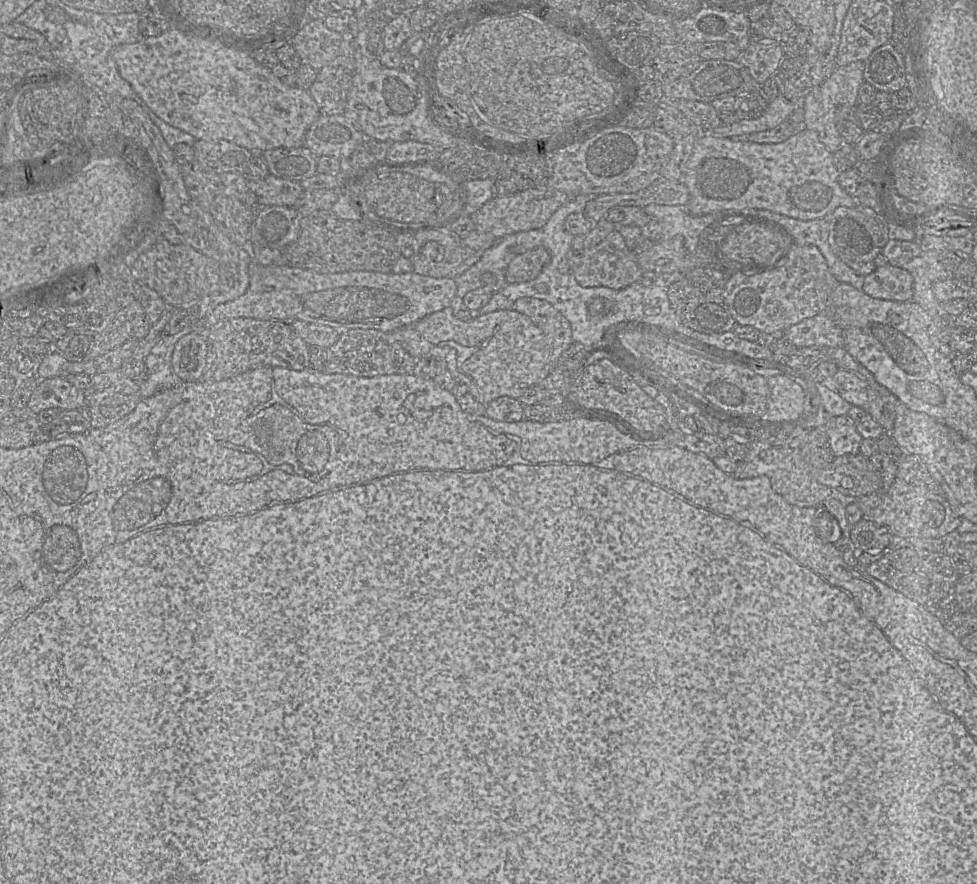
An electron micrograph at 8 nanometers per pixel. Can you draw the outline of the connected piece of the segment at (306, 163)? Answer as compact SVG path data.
M305 146L298 148L275 148L261 153L269 173L285 180L301 182L316 172L317 158Z

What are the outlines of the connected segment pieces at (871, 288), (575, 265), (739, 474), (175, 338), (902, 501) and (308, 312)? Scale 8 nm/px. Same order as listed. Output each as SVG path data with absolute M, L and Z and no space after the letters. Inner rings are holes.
M887 263L864 276L862 290L874 298L903 302L912 300L913 283L907 270Z
M617 229L594 247L579 251L571 249L568 259L571 273L582 287L619 290L635 283L643 274L637 262L637 255L627 247Z
M754 440L747 444L747 453L743 460L737 462L737 469L732 475L737 479L765 475L776 493L789 504L798 507L816 507L833 495L830 487L817 481L816 470L800 457L798 448L772 445L763 440Z
M185 327L176 334L164 337L151 349L144 359L148 377L140 383L141 398L152 396L183 382L173 370L172 354L176 343L191 332L193 332L192 328Z
M899 477L883 495L881 504L865 518L887 527L896 538L942 538L957 531L961 520L944 496L933 493L923 484L908 483Z
M254 260L249 266L249 287L239 298L214 307L215 320L238 317L259 320L305 321L331 326L338 331L350 329L377 329L394 332L425 316L450 307L456 296L456 284L452 278L432 278L415 272L392 274L369 271L342 273L317 273L289 265L263 266Z

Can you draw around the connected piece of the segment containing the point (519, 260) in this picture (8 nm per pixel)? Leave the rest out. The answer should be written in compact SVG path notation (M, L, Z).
M537 247L517 255L508 265L508 283L525 282L536 278L550 263L551 256L544 247Z

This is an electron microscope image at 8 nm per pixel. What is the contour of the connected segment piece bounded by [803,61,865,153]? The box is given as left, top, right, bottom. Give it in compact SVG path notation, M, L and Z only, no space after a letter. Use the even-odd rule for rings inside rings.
M864 61L839 66L823 83L813 86L803 99L806 129L816 131L820 141L831 153L837 151L843 144L841 124L847 119L851 119L851 114L857 106L858 90L865 81L863 73Z

